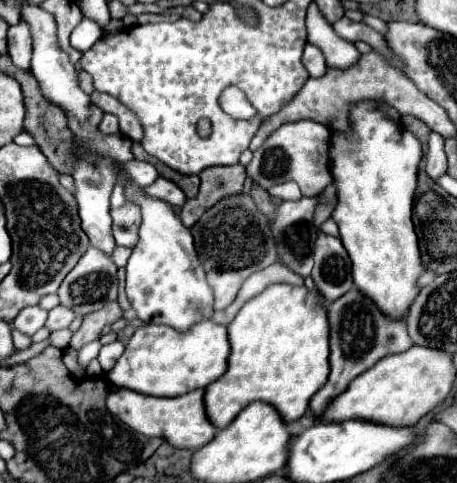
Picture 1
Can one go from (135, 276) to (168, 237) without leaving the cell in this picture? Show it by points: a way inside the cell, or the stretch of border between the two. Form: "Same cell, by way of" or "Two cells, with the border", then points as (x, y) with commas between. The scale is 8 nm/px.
Same cell, by way of (155, 259)

